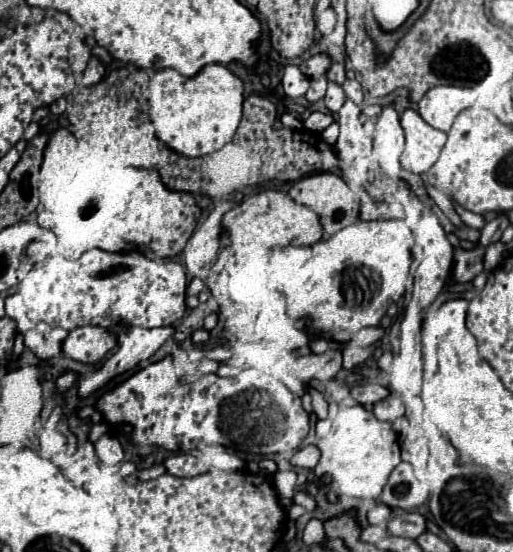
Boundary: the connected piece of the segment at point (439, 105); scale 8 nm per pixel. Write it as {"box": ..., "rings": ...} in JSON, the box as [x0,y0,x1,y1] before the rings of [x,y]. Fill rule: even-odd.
{"box":[418,86,474,132],"rings":[[[434,86],[418,102],[418,114],[432,126],[442,132],[448,132],[458,112],[474,104],[472,88],[460,86]]]}

